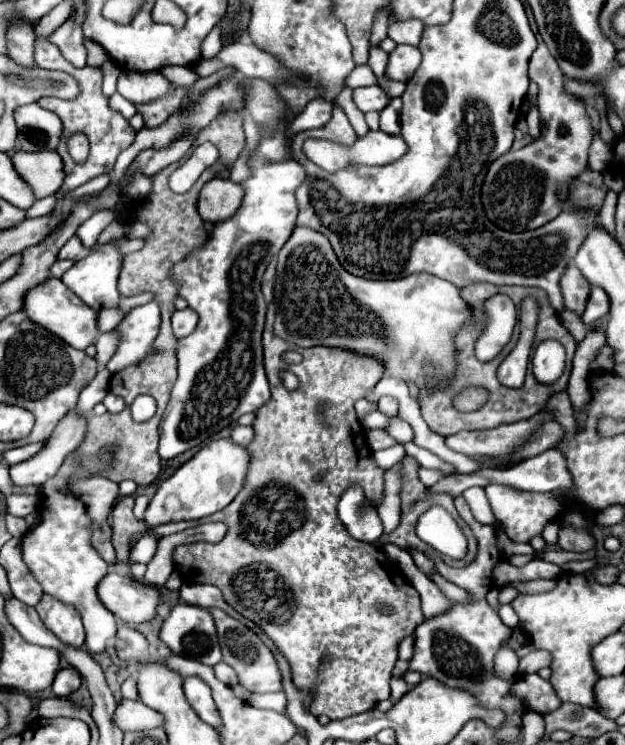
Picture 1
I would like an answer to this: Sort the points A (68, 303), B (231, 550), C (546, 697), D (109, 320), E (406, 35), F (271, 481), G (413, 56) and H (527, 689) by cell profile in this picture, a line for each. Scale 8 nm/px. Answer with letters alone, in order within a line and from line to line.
A
B F
C H
D
E
G

